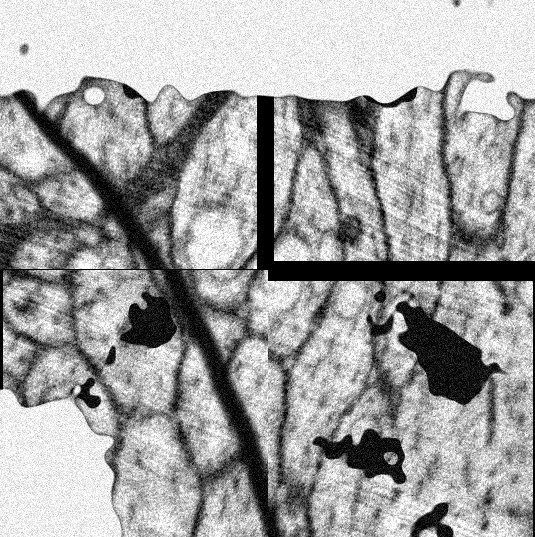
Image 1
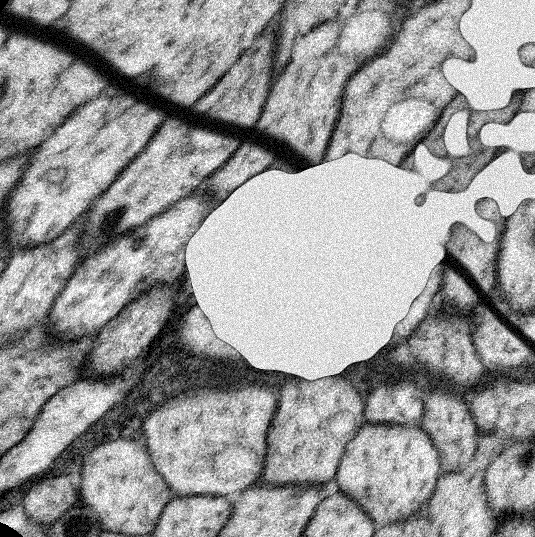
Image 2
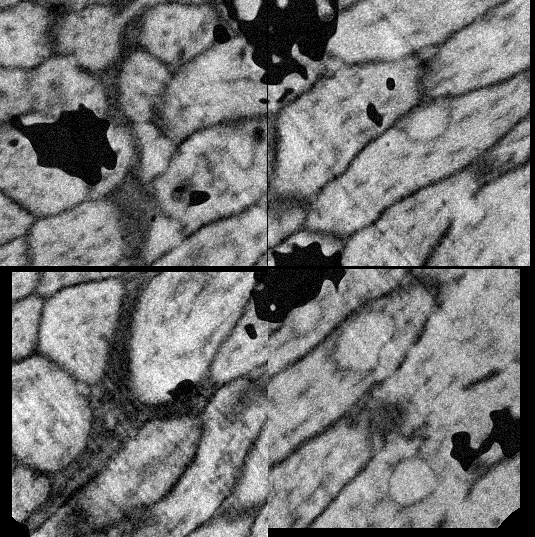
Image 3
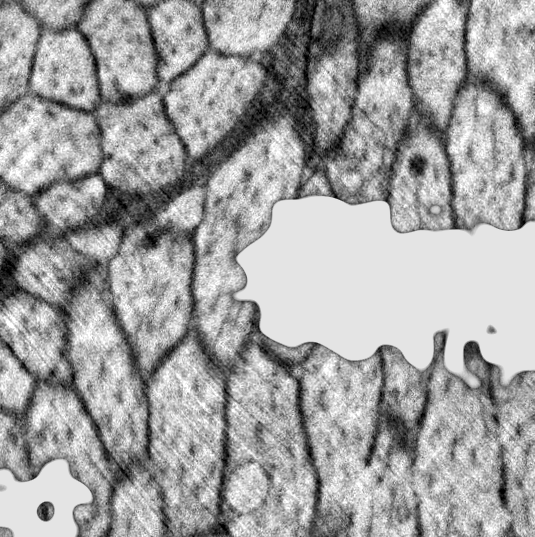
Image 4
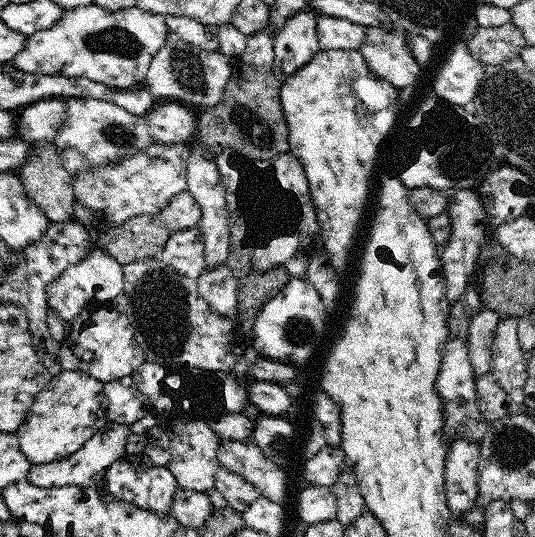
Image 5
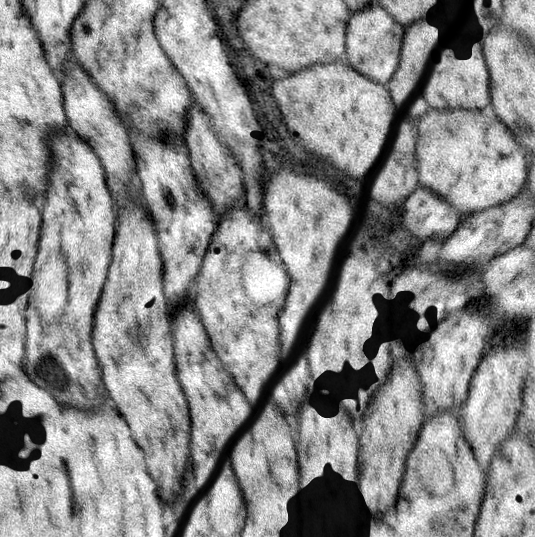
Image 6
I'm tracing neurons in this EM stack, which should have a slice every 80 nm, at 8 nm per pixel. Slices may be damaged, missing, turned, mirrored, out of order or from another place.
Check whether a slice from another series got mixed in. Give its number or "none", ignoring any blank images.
5

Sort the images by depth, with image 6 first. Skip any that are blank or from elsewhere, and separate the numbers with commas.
6, 2, 4, 3, 1

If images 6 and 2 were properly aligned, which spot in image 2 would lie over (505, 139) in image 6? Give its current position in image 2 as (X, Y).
(405, 496)

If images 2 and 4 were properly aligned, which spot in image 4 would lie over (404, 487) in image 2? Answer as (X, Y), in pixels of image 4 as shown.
(21, 146)

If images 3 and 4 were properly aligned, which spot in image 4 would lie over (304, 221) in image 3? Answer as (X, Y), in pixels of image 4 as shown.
(245, 328)

